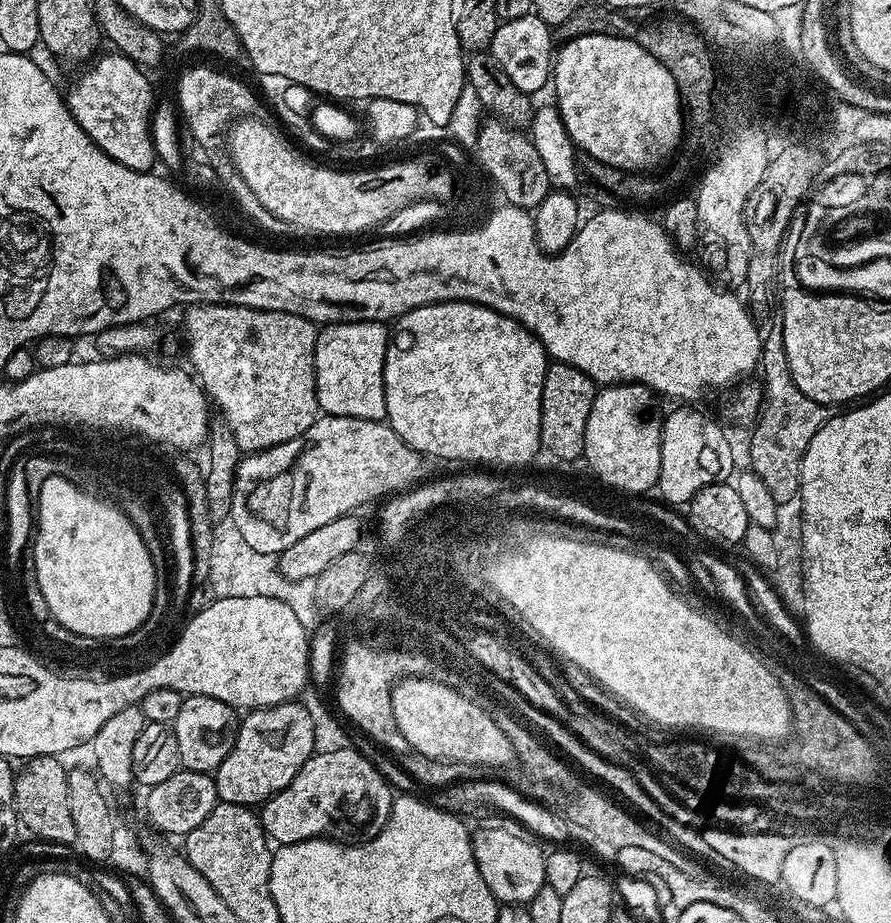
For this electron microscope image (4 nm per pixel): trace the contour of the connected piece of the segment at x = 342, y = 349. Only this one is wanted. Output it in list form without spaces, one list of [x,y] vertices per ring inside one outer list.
[[[349,320],[319,329],[316,337],[316,393],[321,413],[363,420],[384,420],[384,363],[390,328],[378,320]]]

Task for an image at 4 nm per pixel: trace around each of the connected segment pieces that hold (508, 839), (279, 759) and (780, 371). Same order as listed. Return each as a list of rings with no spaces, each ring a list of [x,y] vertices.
[[[484,828],[480,833],[472,836],[474,858],[478,862],[478,870],[490,886],[492,897],[501,905],[528,905],[538,894],[538,890],[545,888],[544,858],[545,849],[540,849],[535,839],[523,840],[504,828]]]
[[[299,702],[254,708],[239,721],[236,741],[214,773],[216,794],[223,803],[259,806],[283,788],[288,788],[314,752],[314,727]]]
[[[779,299],[766,306],[764,318],[760,318],[758,327],[762,337],[760,346],[759,371],[764,371],[762,387],[764,389],[764,406],[758,419],[756,429],[752,432],[752,441],[748,444],[748,456],[752,459],[750,471],[762,478],[763,484],[774,494],[776,503],[781,505],[795,501],[802,492],[802,458],[810,438],[818,434],[830,415],[823,404],[814,402],[802,394],[791,376],[790,364],[786,358],[786,347],[783,346],[783,314]]]

